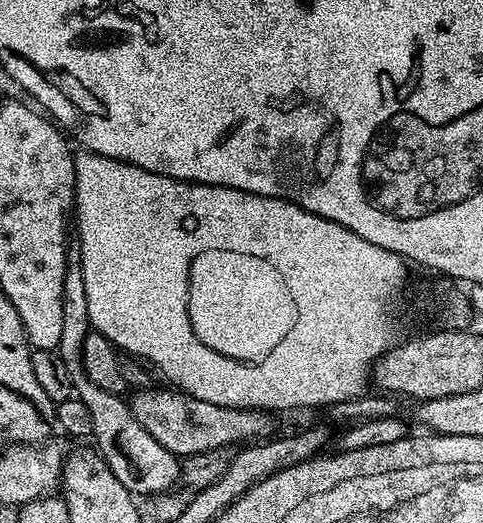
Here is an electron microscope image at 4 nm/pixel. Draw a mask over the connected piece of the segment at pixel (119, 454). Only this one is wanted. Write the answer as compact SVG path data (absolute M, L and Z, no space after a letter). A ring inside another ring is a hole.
M68 249L63 289L65 309L57 353L61 356L61 360L65 360L65 368L69 372L74 393L85 404L85 408L89 408L90 437L95 438L94 449L109 464L109 472L113 472L113 476L117 476L117 480L125 484L125 488L132 496L140 496L139 494L154 496L174 491L181 478L181 462L177 455L161 448L161 444L157 444L157 440L153 440L153 436L149 436L149 432L145 432L145 428L137 424L126 397L105 392L105 388L97 388L97 384L93 384L93 380L85 376L81 348L85 336L93 330L89 320L89 300L85 300L87 280L88 275L85 273L78 249Z

